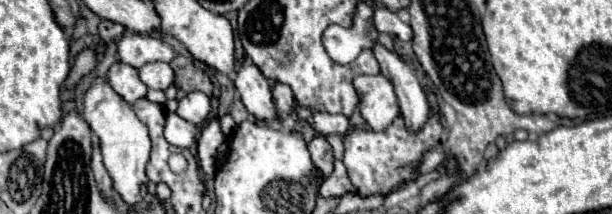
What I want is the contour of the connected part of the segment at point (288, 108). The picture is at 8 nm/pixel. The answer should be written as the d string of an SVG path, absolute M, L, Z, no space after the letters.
M274 84L272 96L274 96L274 104L276 104L278 112L282 112L282 114L292 112L292 108L294 108L294 94L292 94L290 86L286 86L286 84Z

